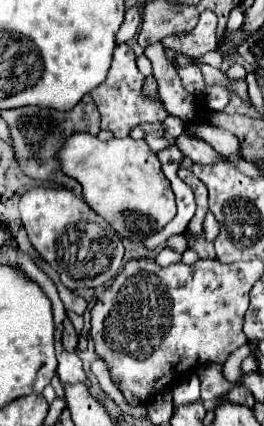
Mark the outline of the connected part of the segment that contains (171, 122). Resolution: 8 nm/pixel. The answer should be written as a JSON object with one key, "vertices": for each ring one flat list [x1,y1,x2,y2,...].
{"vertices":[[173,115,163,119,161,125,163,125,163,131,167,131,171,137,179,137,185,131,185,123,179,117,173,117]]}

